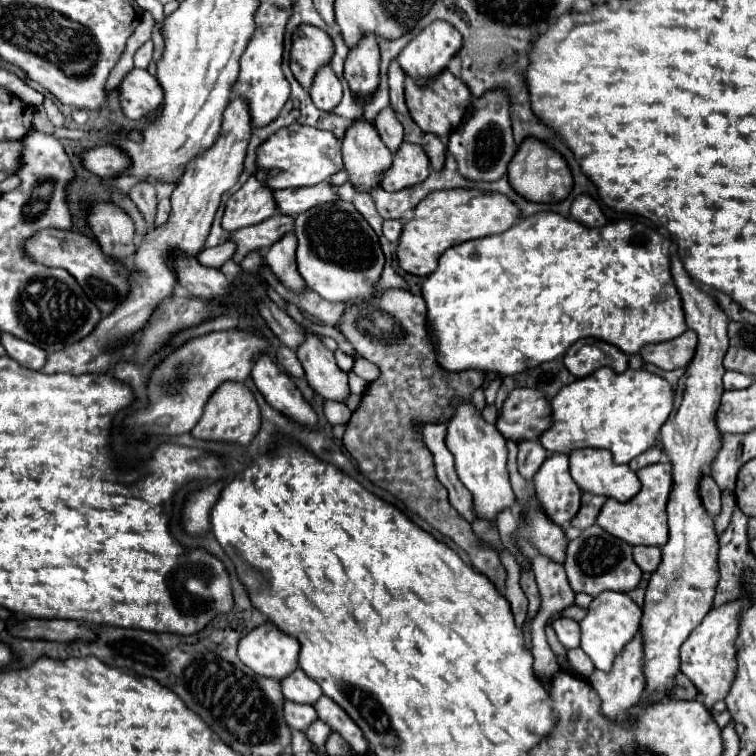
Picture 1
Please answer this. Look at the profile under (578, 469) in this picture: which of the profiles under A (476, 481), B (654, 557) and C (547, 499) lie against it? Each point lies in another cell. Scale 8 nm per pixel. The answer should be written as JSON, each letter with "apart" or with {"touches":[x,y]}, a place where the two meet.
{"A":"apart","B":"apart","C":{"touches":[572,476]}}

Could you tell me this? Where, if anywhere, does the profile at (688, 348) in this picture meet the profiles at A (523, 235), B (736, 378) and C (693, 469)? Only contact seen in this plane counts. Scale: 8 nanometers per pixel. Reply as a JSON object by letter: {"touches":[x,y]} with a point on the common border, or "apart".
{"A":{"touches":[664,341]},"B":"apart","C":{"touches":[696,345]}}

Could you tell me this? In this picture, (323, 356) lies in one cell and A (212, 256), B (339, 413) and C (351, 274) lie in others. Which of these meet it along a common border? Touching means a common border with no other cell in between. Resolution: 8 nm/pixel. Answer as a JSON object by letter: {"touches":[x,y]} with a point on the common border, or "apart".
{"A":"apart","B":{"touches":[334,400]},"C":"apart"}

